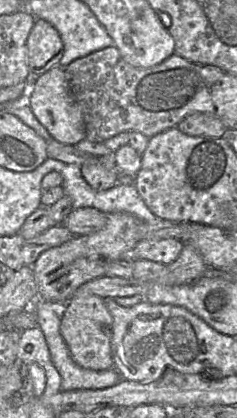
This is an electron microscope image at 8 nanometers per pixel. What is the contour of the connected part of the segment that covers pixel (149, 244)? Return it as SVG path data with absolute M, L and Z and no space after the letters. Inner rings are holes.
M176 238L142 239L128 252L128 256L125 259L130 259L131 261L146 259L169 265L177 259L183 247L184 243Z

